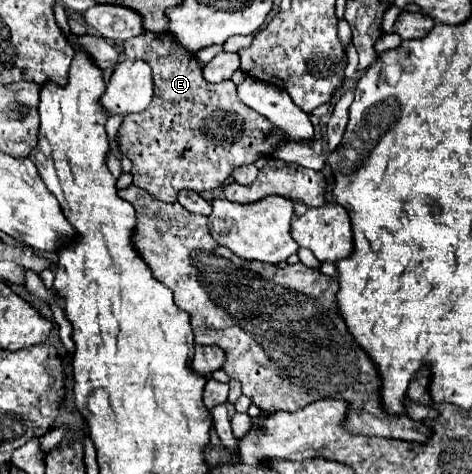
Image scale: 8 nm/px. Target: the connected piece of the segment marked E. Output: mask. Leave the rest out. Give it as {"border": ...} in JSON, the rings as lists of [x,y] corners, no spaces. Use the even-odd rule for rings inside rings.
{"border":[[[145,32],[143,36],[135,36],[125,42],[125,56],[133,60],[145,60],[155,76],[155,96],[149,108],[145,112],[127,116],[119,128],[121,152],[133,162],[133,184],[147,190],[153,198],[175,202],[177,192],[183,188],[195,192],[215,190],[223,186],[223,180],[231,176],[233,168],[253,164],[259,154],[269,156],[273,148],[285,142],[285,136],[275,126],[271,126],[267,118],[259,116],[255,110],[239,100],[237,88],[231,80],[219,84],[207,82],[203,78],[201,64],[197,64],[195,56],[187,48],[183,48],[173,38],[173,34]]]}

